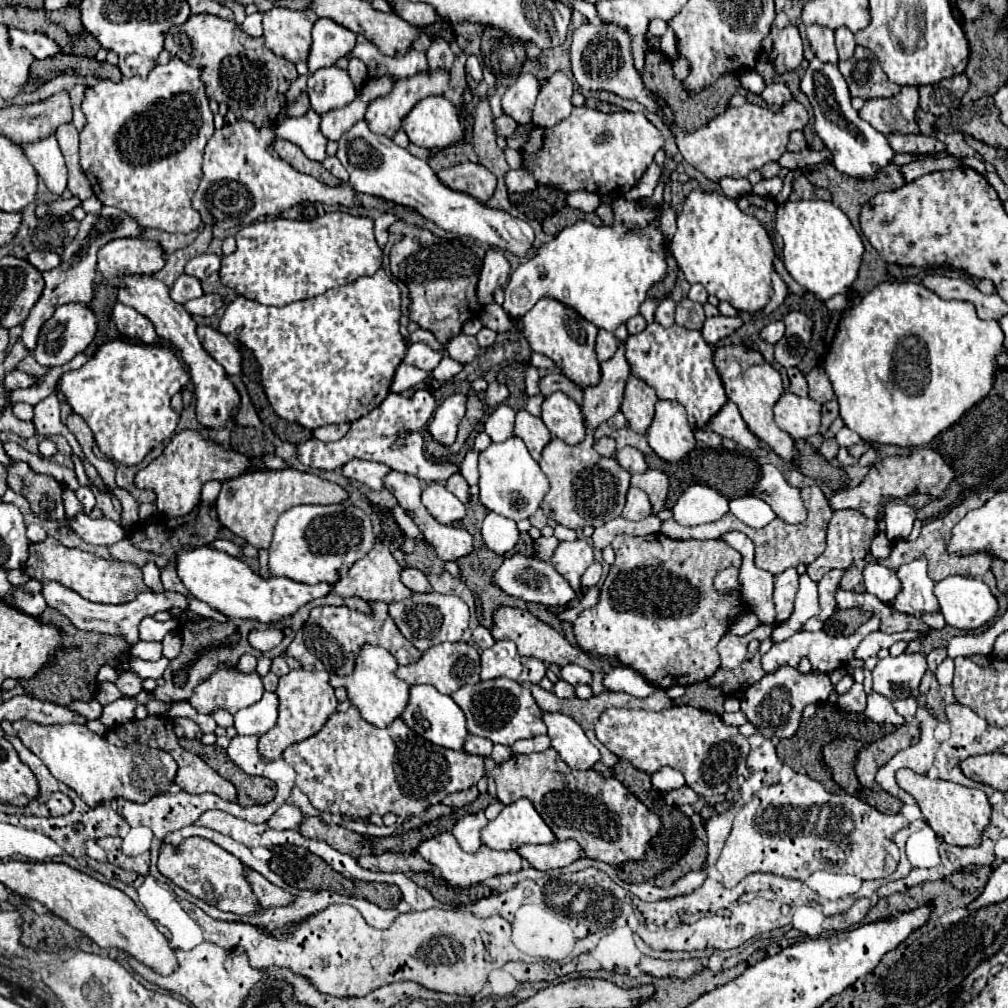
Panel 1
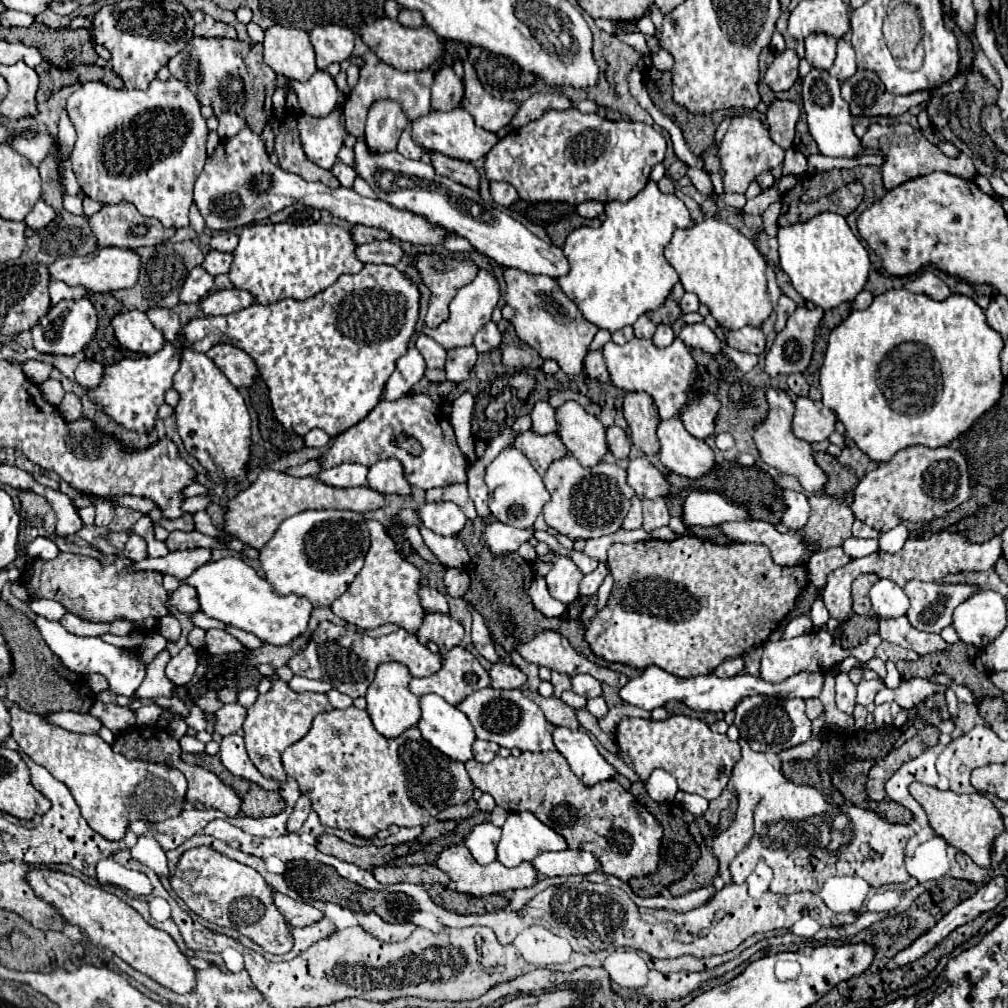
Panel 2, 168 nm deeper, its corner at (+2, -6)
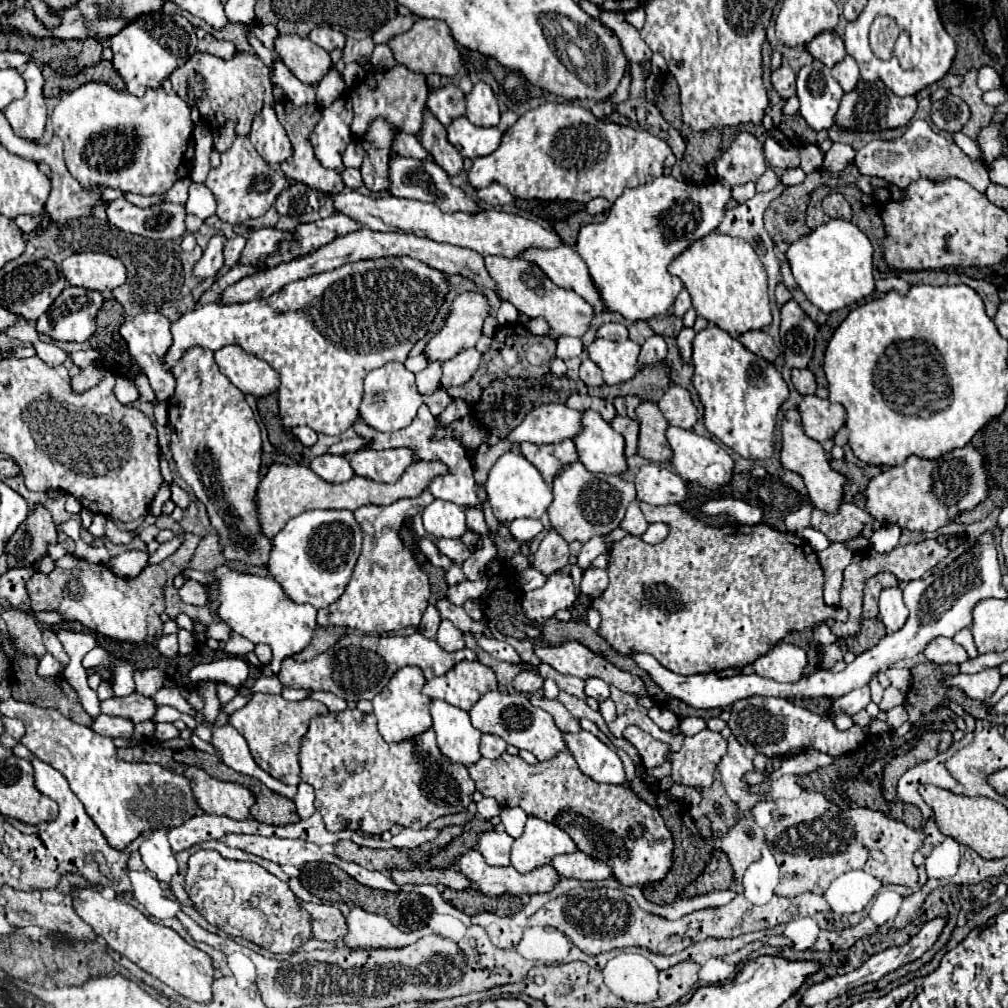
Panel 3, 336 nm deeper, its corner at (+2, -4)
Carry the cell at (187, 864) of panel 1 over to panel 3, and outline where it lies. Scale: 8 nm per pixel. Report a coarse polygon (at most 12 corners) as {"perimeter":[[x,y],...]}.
{"perimeter":[[198,850],[194,908],[274,954],[298,950],[310,916],[254,862]]}

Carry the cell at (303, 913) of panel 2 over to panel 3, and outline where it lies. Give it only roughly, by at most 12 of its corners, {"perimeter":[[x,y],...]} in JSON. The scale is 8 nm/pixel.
{"perimeter":[[300,902],[312,936],[336,942],[346,934],[344,914],[332,904]]}

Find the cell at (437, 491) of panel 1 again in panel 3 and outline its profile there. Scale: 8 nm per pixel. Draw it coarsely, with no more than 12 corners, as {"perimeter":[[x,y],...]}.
{"perimeter":[[434,500],[422,512],[424,528],[436,538],[466,532],[464,510]]}

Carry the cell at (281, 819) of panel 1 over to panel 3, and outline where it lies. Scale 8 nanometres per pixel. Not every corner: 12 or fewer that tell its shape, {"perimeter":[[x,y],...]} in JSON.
{"perimeter":[[304,782],[294,796],[302,820],[316,812],[314,790]]}

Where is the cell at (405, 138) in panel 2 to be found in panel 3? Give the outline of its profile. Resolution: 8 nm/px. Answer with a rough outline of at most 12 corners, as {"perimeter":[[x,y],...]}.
{"perimeter":[[398,132],[394,152],[426,160],[428,152],[414,134]]}

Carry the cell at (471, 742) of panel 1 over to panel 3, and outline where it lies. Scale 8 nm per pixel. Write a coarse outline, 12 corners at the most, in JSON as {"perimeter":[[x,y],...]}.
{"perimeter":[[482,734],[480,754],[498,758],[506,742],[494,734]]}

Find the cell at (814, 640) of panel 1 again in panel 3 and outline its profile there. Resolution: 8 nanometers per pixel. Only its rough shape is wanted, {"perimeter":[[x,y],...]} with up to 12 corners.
{"perimeter":[[778,642],[752,666],[758,676],[796,682],[804,648]]}

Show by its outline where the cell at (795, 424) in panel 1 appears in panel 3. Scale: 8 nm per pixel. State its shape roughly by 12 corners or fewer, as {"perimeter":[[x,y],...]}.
{"perimeter":[[804,396],[804,432],[818,442],[834,438],[846,414],[840,404]]}

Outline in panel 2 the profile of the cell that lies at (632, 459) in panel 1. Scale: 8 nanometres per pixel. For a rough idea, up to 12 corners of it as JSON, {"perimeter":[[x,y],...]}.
{"perimeter":[[646,458],[630,460],[628,484],[640,500],[670,494]]}

